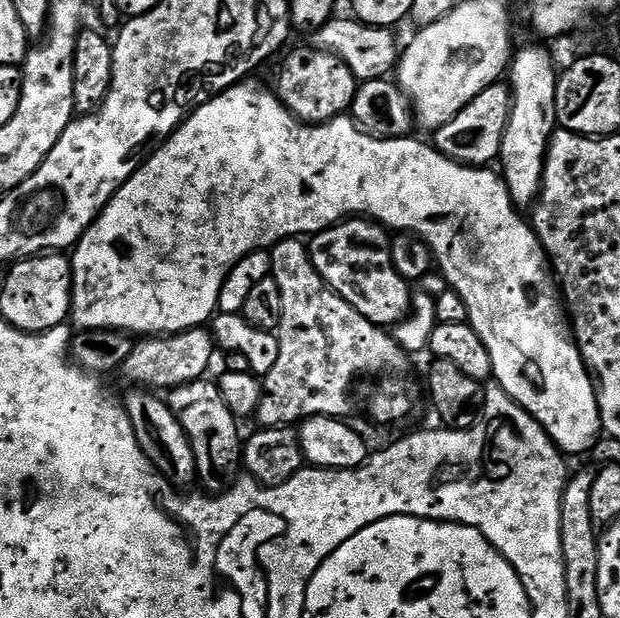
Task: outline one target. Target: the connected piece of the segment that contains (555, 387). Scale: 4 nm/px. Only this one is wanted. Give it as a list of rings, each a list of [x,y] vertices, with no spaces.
[[[245,79],[238,85],[231,85],[225,93],[220,93],[217,97],[211,97],[204,105],[198,105],[193,108],[192,112],[184,118],[182,124],[174,130],[169,137],[161,143],[161,145],[155,146],[151,150],[150,156],[141,164],[140,168],[136,170],[136,174],[130,178],[130,180],[119,189],[114,196],[110,199],[110,203],[106,203],[106,207],[103,211],[96,216],[94,223],[80,236],[80,241],[70,253],[70,260],[72,262],[72,311],[70,314],[70,321],[77,330],[87,331],[90,329],[118,329],[129,335],[137,335],[136,333],[144,333],[140,335],[167,335],[170,333],[181,333],[187,329],[198,329],[207,326],[211,322],[214,314],[219,310],[220,304],[218,303],[218,295],[222,291],[222,283],[226,283],[226,275],[230,275],[232,268],[236,266],[246,255],[251,253],[258,253],[261,251],[271,250],[272,246],[277,245],[279,241],[286,241],[289,239],[299,238],[300,233],[308,233],[307,235],[315,235],[321,233],[324,229],[330,228],[331,225],[338,225],[341,221],[349,219],[367,219],[374,221],[378,225],[383,225],[385,229],[389,231],[399,231],[402,233],[413,233],[416,237],[421,237],[422,240],[430,247],[432,252],[432,259],[435,268],[440,269],[440,273],[445,277],[447,288],[453,289],[458,295],[462,295],[462,303],[466,303],[466,311],[468,312],[467,322],[471,325],[474,331],[478,331],[478,339],[482,339],[482,343],[486,343],[486,351],[490,351],[490,363],[492,364],[492,375],[495,384],[506,391],[506,395],[510,395],[510,399],[514,399],[514,403],[518,403],[528,414],[531,415],[537,423],[546,431],[546,435],[550,435],[550,439],[560,449],[561,454],[569,455],[568,453],[584,453],[592,444],[596,441],[596,436],[601,436],[602,430],[600,428],[600,412],[598,411],[598,403],[596,402],[596,387],[594,384],[594,378],[588,371],[588,366],[585,365],[582,355],[580,354],[580,348],[576,345],[576,338],[572,331],[570,324],[570,318],[566,312],[566,306],[562,300],[562,290],[558,284],[558,278],[552,268],[552,263],[548,259],[548,252],[542,247],[542,243],[538,239],[538,235],[532,230],[531,224],[527,220],[524,221],[520,218],[521,210],[512,202],[512,196],[510,191],[506,187],[503,176],[499,172],[493,171],[488,167],[477,167],[474,165],[462,165],[459,161],[451,161],[446,155],[442,155],[437,151],[435,144],[429,143],[428,145],[424,141],[415,141],[415,136],[409,135],[407,137],[396,138],[380,138],[372,137],[368,133],[364,133],[360,129],[360,126],[353,121],[351,116],[345,115],[342,117],[335,117],[333,121],[329,121],[326,125],[305,125],[303,121],[294,116],[293,113],[288,110],[280,102],[279,96],[271,88],[263,89],[258,82],[252,81],[256,79]]]

